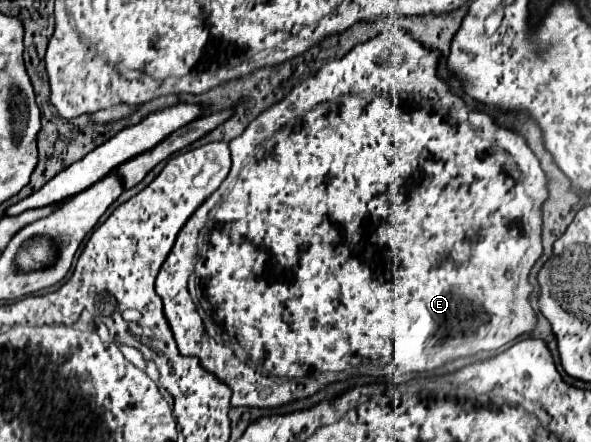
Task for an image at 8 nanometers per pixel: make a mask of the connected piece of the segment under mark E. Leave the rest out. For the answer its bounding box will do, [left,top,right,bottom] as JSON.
[155,28,547,408]

